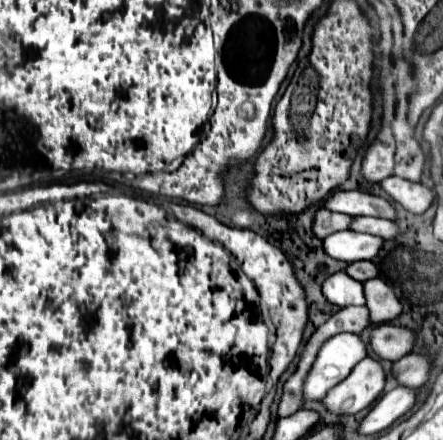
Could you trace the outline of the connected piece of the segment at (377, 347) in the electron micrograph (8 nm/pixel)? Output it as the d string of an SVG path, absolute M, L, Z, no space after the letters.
M383 323L371 331L371 347L381 359L399 361L399 357L411 353L413 343L415 343L415 335L407 327Z

